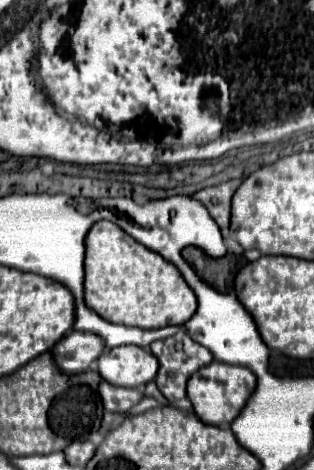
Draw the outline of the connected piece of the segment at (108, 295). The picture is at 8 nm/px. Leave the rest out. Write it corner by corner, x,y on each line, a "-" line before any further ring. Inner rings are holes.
100,220
92,224
84,244
84,302
104,320
158,330
168,324
184,324
196,312
196,296
176,266
132,240
120,226

